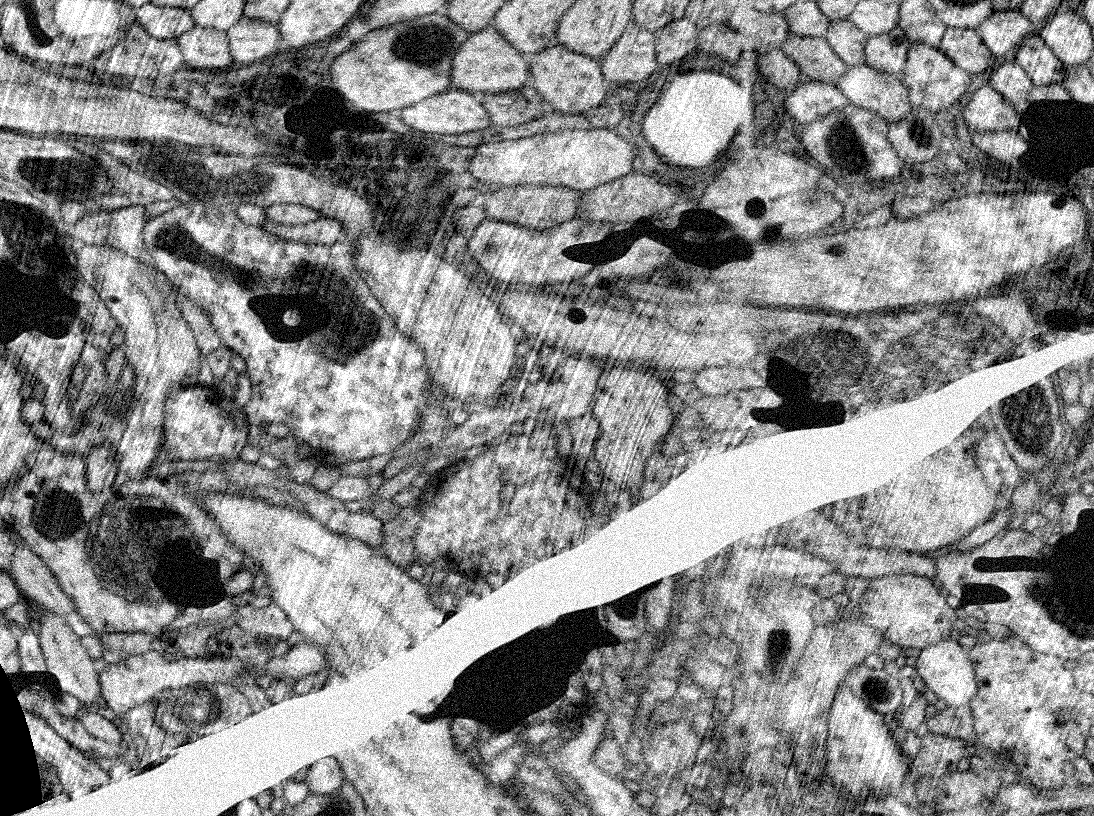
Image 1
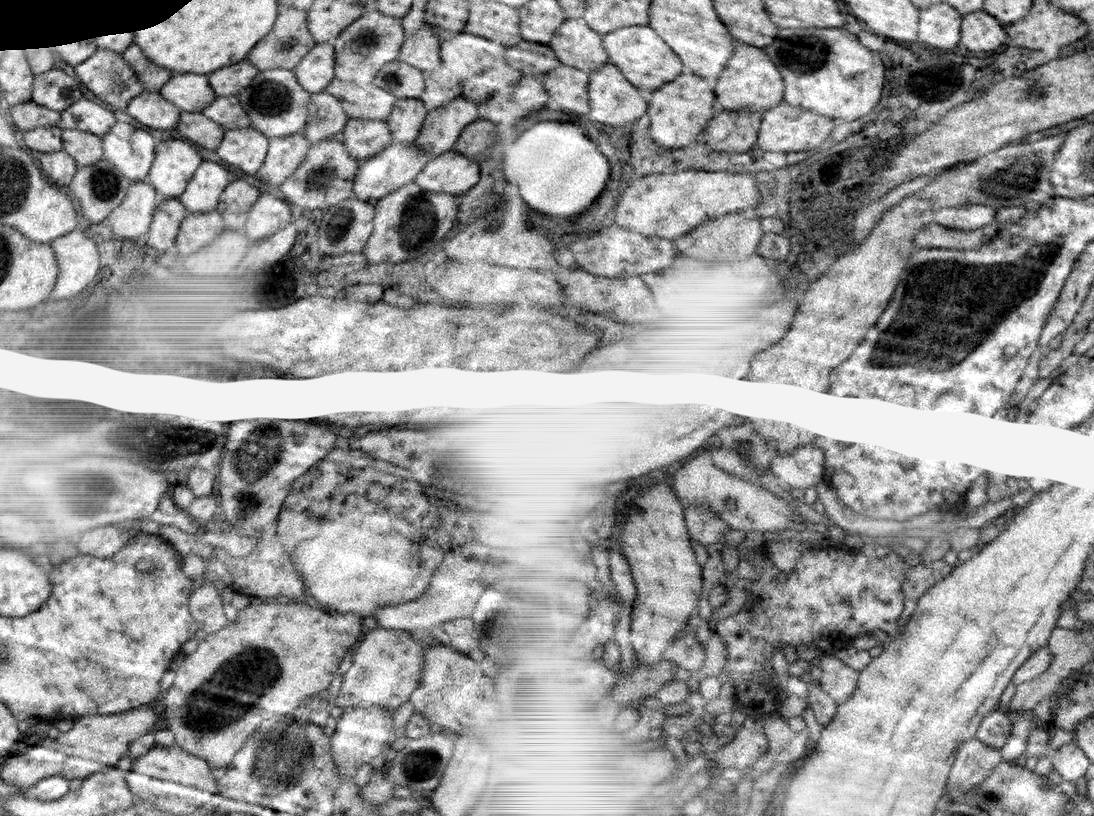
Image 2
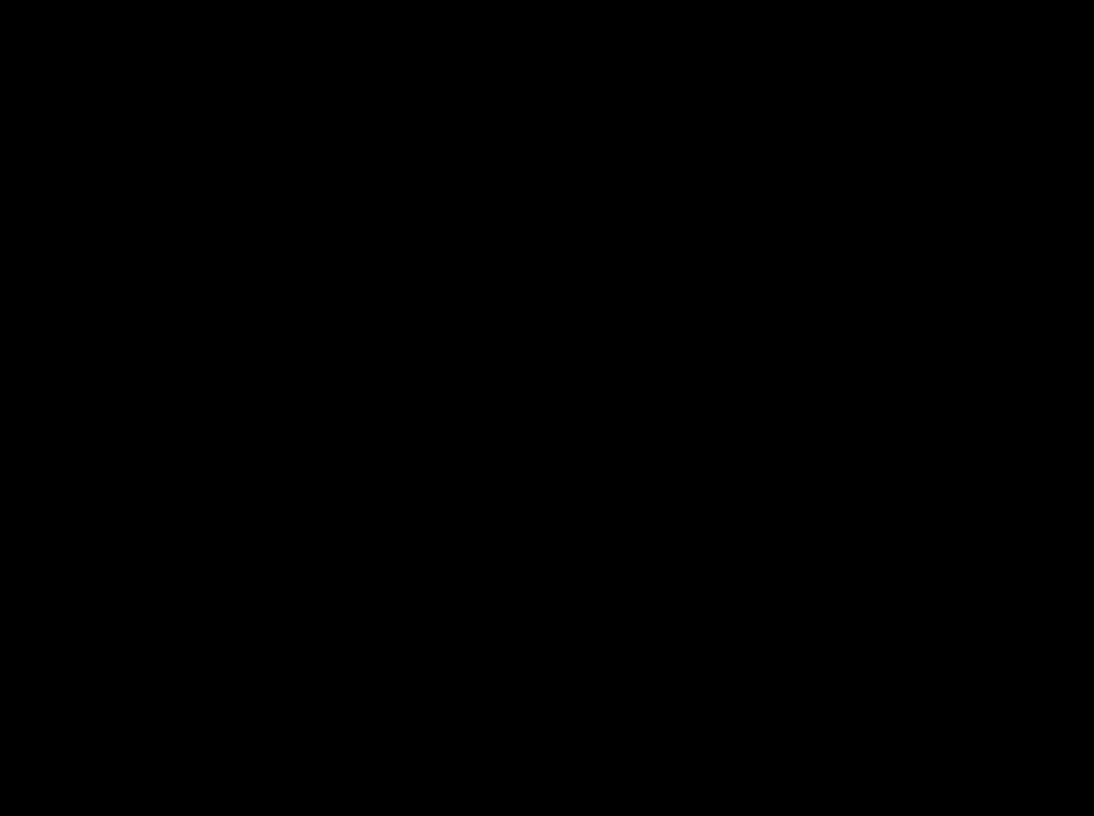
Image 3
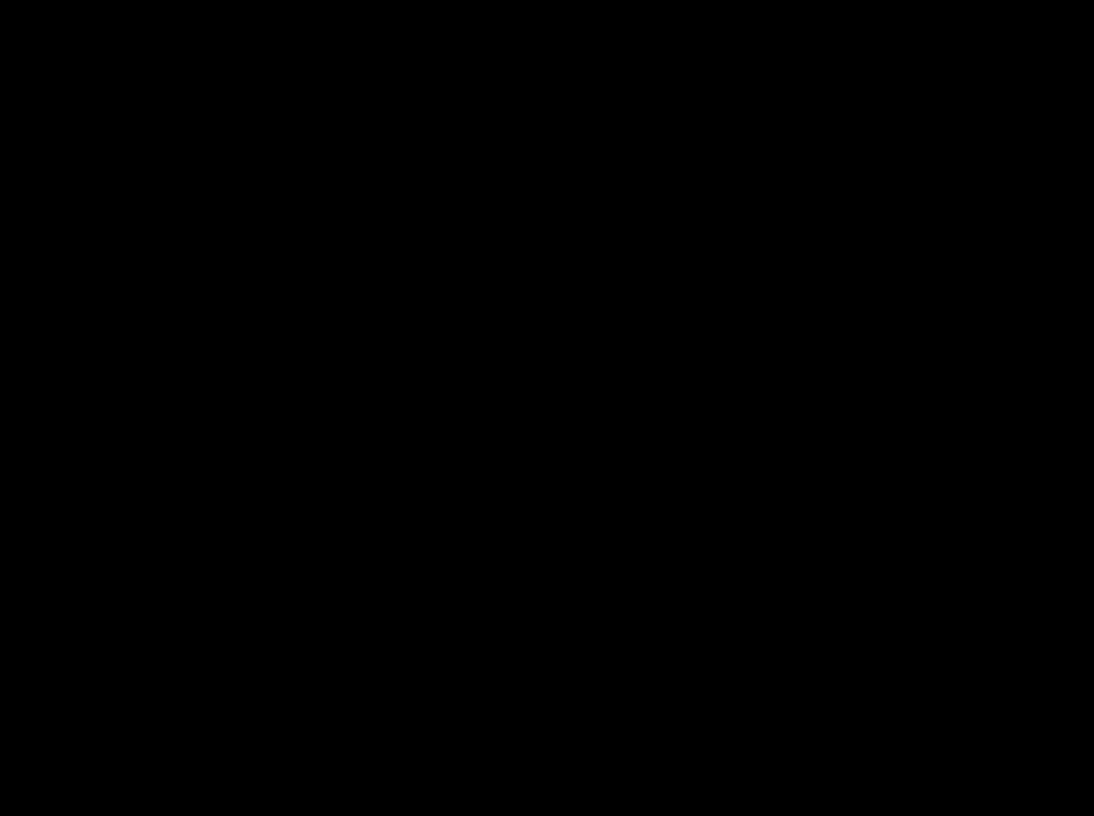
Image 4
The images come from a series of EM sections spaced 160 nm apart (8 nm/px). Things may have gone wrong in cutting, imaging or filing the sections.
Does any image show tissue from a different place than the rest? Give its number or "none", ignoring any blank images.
none

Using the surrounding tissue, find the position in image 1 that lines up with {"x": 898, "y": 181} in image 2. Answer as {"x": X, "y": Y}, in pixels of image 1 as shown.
{"x": 336, "y": 172}

